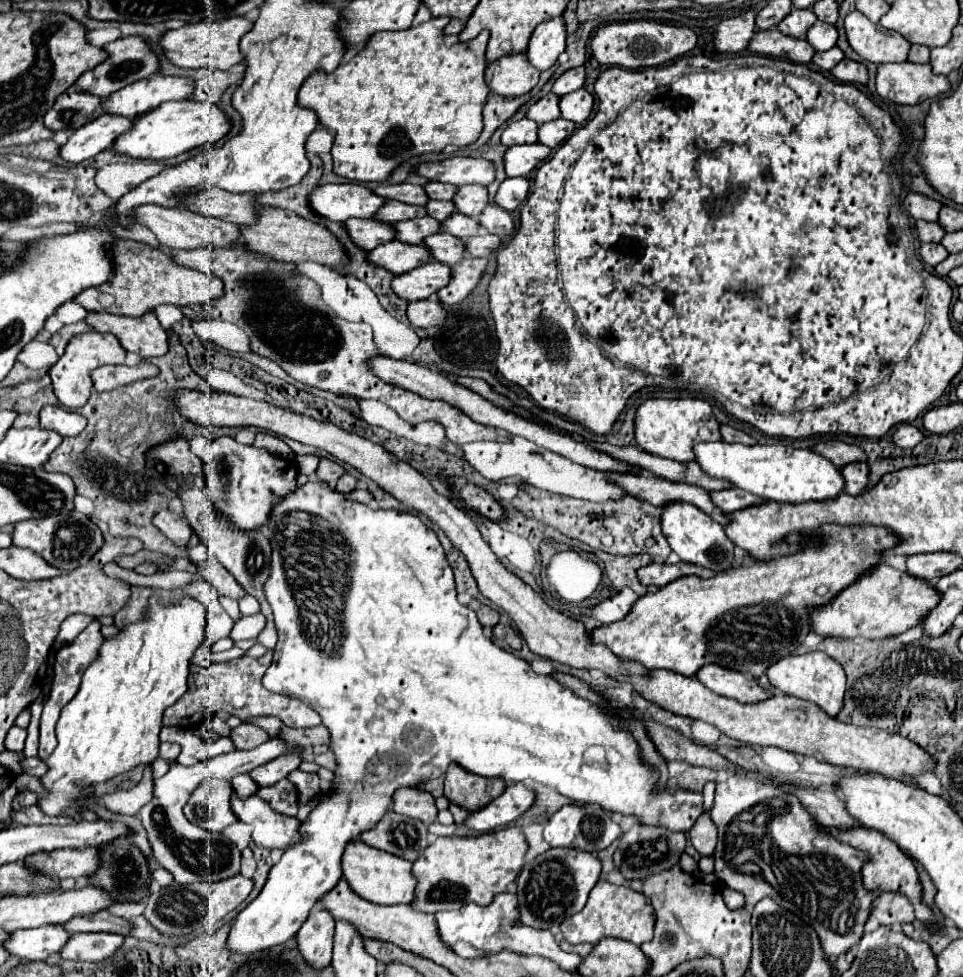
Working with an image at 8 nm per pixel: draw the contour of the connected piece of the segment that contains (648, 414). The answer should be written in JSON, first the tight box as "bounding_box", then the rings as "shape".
{"bounding_box":[635,399,721,461],"shape":[[[647,399],[635,417],[635,437],[643,451],[673,459],[673,461],[695,461],[693,447],[701,441],[721,441],[719,423],[713,421],[713,411],[707,401],[701,399]]]}

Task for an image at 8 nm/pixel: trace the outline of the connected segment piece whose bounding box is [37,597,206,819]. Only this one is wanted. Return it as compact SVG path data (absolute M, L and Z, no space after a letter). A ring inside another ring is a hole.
M151 597L147 619L127 625L113 639L105 639L99 657L83 675L79 693L61 709L55 727L57 747L43 761L47 773L39 781L45 791L39 793L37 807L45 815L79 819L85 809L79 799L89 797L87 787L157 759L163 711L187 691L189 659L204 641L205 614L195 599L163 607L159 599Z

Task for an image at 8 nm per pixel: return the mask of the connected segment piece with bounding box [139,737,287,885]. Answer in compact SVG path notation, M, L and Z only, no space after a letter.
M273 737L267 743L263 743L261 747L255 747L255 749L249 749L249 751L231 751L227 755L219 755L219 757L201 761L197 765L191 765L191 767L175 763L167 771L167 775L153 781L153 799L147 805L141 807L139 821L147 831L149 843L153 847L155 861L163 869L167 869L179 885L197 883L197 881L215 883L215 881L229 879L233 875L239 875L239 861L241 861L241 853L235 847L235 843L231 843L223 835L211 835L209 831L203 831L201 827L195 827L193 823L189 823L185 819L183 805L191 797L191 791L203 779L221 777L221 779L229 781L235 775L249 773L251 769L259 767L261 763L269 763L271 759L283 755L285 751L287 749L283 747L283 743L279 743L279 739Z

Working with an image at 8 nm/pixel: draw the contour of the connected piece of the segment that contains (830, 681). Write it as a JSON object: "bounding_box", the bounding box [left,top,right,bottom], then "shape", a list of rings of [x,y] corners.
{"bounding_box":[767,651,845,717],"shape":[[[809,651],[805,655],[781,659],[779,663],[775,663],[767,669],[767,679],[769,679],[771,687],[775,687],[779,693],[799,697],[805,701],[813,701],[819,707],[823,707],[823,711],[827,711],[827,715],[831,715],[831,717],[837,717],[837,713],[843,709],[845,671],[835,659],[825,655],[823,651]]]}

